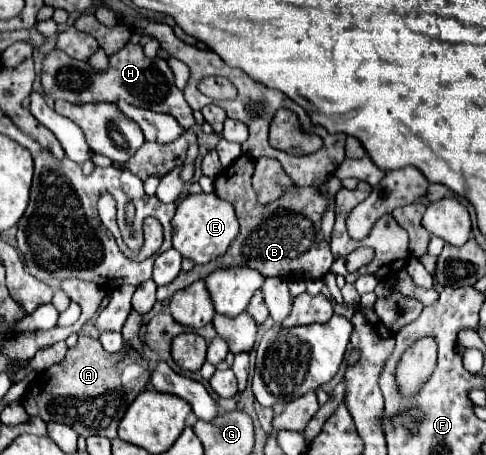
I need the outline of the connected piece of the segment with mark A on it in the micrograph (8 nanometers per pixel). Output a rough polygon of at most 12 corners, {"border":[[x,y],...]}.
{"border":[[82,335],[36,375],[28,415],[82,437],[118,437],[146,389],[132,347]]}

